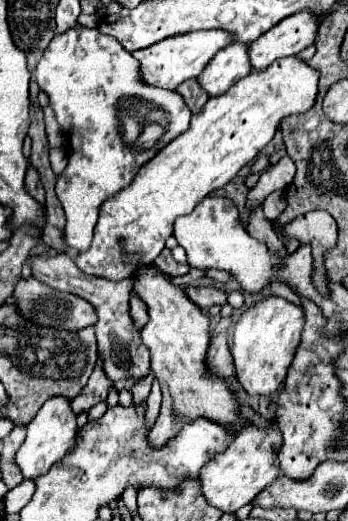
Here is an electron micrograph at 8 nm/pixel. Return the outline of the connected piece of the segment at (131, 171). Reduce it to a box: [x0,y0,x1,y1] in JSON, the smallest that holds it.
[35,23,191,253]

